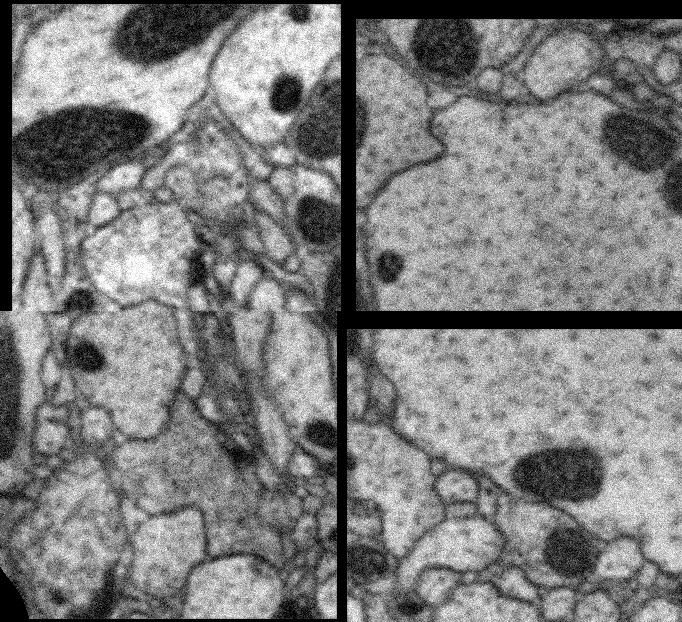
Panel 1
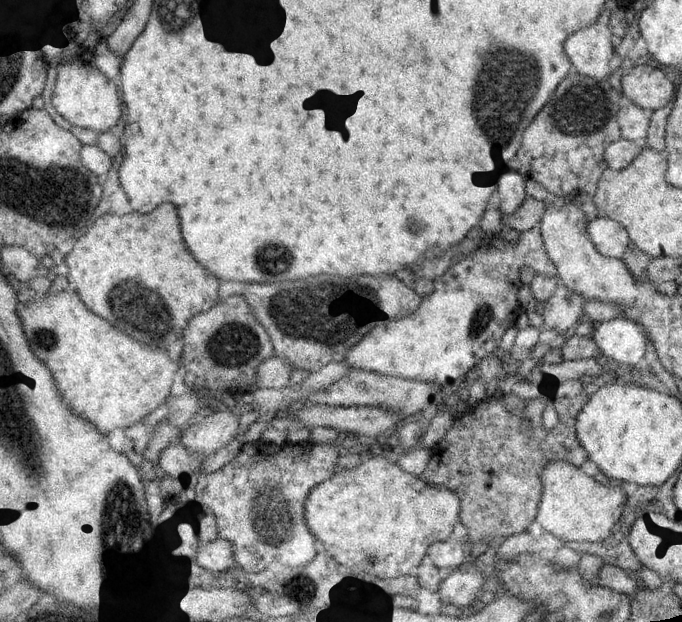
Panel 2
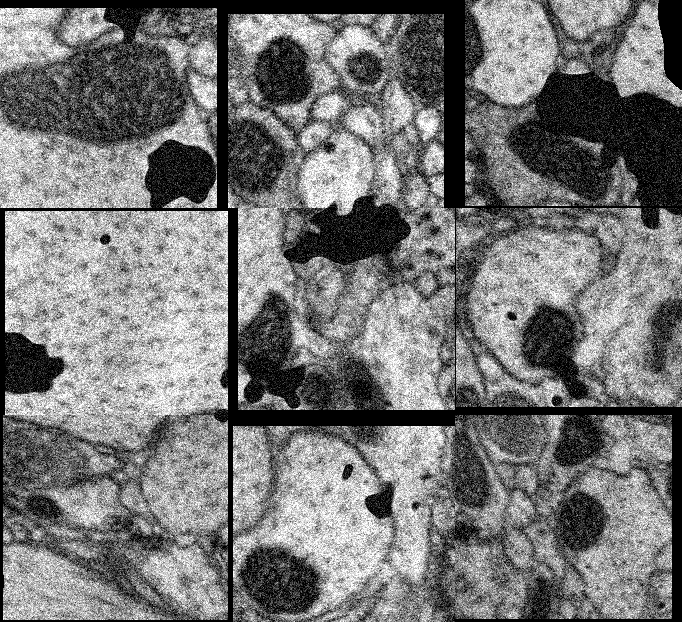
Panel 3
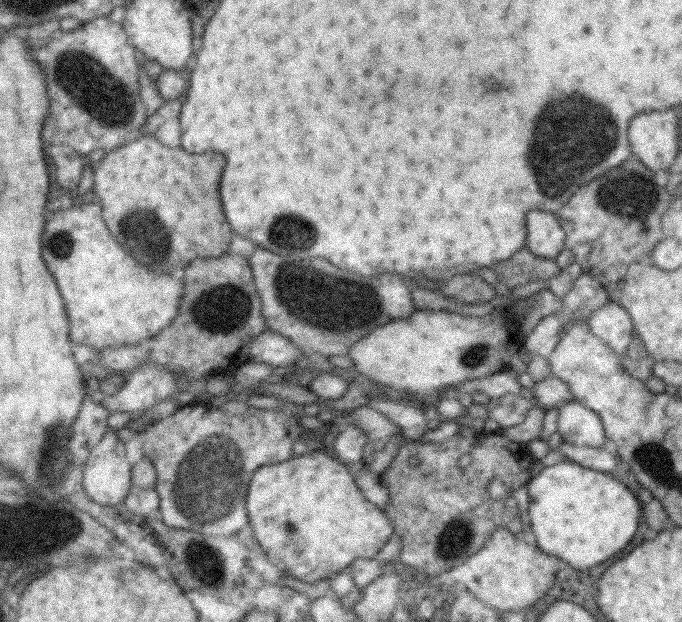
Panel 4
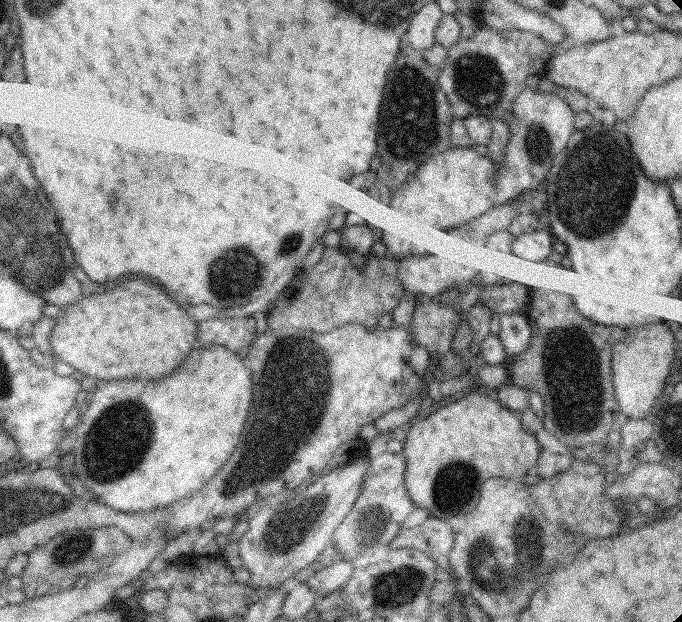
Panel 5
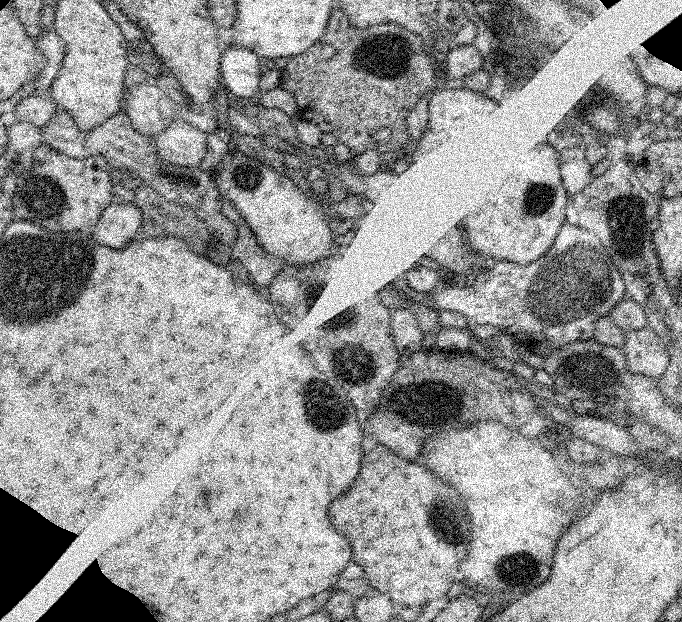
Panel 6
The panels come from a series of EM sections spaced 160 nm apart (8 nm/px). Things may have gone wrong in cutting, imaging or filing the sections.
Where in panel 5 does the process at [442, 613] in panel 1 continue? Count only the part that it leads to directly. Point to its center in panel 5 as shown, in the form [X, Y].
[618, 73]

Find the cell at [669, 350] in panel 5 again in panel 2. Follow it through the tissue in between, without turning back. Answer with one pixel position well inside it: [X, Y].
[576, 508]

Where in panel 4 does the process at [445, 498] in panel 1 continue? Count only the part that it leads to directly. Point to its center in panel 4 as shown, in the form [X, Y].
[545, 239]

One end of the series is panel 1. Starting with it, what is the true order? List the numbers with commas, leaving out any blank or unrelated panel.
1, 2, 4, 6, 3, 5

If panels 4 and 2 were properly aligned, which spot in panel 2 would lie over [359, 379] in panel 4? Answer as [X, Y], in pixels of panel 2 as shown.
[380, 369]

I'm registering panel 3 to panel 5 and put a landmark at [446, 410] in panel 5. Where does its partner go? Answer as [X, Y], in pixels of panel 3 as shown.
[476, 267]

